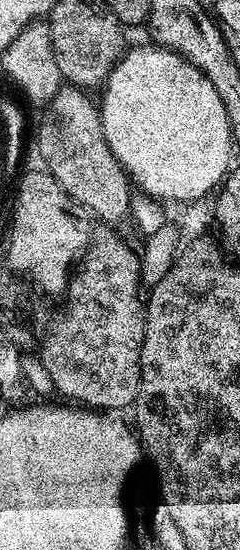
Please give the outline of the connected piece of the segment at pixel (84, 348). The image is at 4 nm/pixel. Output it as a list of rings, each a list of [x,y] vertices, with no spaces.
[[[110,241],[103,249],[96,249],[89,254],[86,270],[79,275],[78,282],[69,286],[70,314],[62,325],[62,333],[49,334],[46,346],[50,346],[40,353],[40,360],[50,373],[55,390],[68,400],[79,401],[79,406],[90,411],[129,410],[138,399],[140,351],[144,347],[146,330],[144,297],[138,294],[140,257],[120,241]]]

